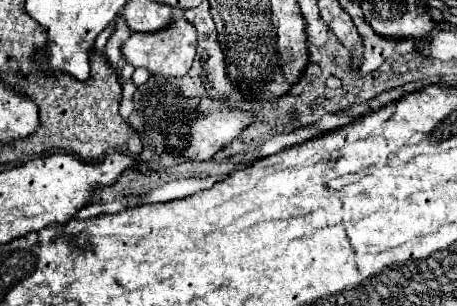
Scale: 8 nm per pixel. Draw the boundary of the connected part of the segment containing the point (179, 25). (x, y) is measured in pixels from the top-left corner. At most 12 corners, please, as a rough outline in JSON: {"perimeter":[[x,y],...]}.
{"perimeter":[[173,20],[155,34],[133,32],[121,52],[151,74],[185,76],[197,30]]}

